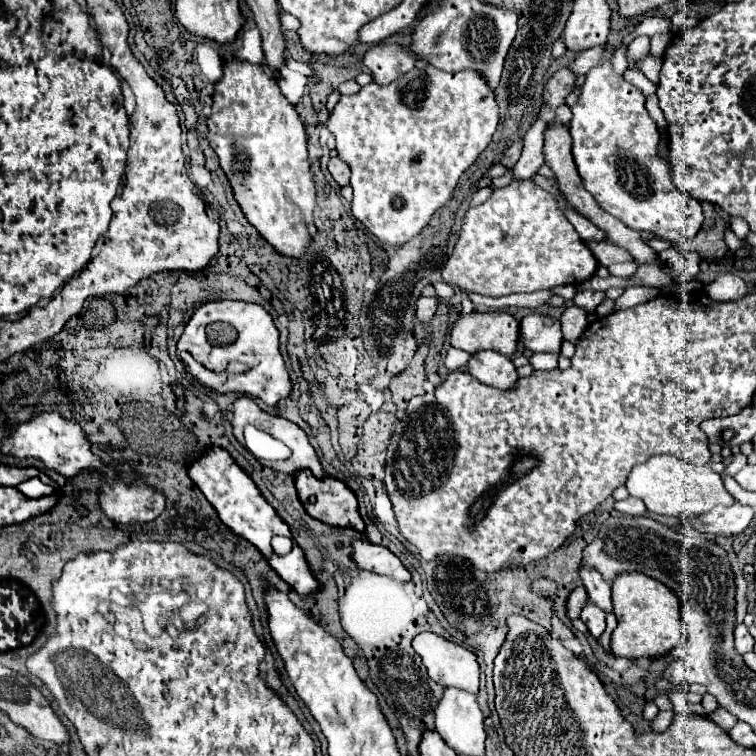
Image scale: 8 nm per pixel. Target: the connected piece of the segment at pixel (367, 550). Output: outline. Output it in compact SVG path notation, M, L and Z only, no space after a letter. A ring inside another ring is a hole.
M354 540L352 542L352 558L358 564L358 568L390 576L392 580L400 582L410 582L412 574L404 568L404 564L394 556L388 548L370 544L366 540Z

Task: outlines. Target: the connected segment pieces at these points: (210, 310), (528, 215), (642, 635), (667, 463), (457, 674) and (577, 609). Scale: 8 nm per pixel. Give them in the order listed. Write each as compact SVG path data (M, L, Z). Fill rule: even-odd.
M212 300L202 304L184 328L178 340L178 350L192 354L208 370L224 370L230 362L244 366L242 372L230 372L228 380L216 392L240 392L250 398L258 398L268 406L278 406L292 392L292 382L280 354L280 332L274 326L272 316L254 302L242 300ZM210 326L210 340L206 328Z
M512 180L484 204L470 208L442 278L458 288L484 296L548 290L558 284L580 284L596 274L598 260L586 248L554 198L530 180Z
M618 574L612 582L612 602L618 626L612 632L612 652L622 658L656 658L684 642L678 596L662 582L640 574Z
M650 456L644 464L634 466L626 480L626 488L630 496L640 498L650 512L662 516L704 514L718 504L728 506L730 502L734 502L720 476L710 466L694 466L674 456Z
M434 632L418 634L412 646L420 654L430 678L436 684L444 688L456 686L460 690L478 694L480 670L474 652Z
M576 588L572 594L570 594L570 598L568 598L568 616L574 620L574 618L578 618L580 616L580 612L582 612L582 608L586 606L586 602L588 602L588 594L586 594L586 588Z

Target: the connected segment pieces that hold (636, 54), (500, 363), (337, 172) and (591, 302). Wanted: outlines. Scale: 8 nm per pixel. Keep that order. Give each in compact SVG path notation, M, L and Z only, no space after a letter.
M636 36L636 38L630 42L628 52L626 52L626 56L628 56L628 66L630 66L632 62L640 60L642 56L646 56L648 50L650 50L650 38L648 38L648 36Z
M494 350L474 352L466 366L474 378L496 388L510 388L518 380L514 364Z
M330 158L330 162L328 162L328 172L330 172L332 178L338 182L338 186L348 186L350 166L348 166L346 162L342 162L340 158Z
M584 290L584 292L578 292L574 296L574 306L586 310L586 314L592 314L596 310L596 306L606 298L604 292L592 292L592 290Z

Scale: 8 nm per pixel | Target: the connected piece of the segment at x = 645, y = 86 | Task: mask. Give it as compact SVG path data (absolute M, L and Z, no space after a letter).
M626 68L624 78L626 78L630 84L634 84L634 86L644 94L644 96L650 96L650 94L656 92L656 84L654 84L652 80L648 80L648 78L646 78L642 72L638 72L638 70Z

